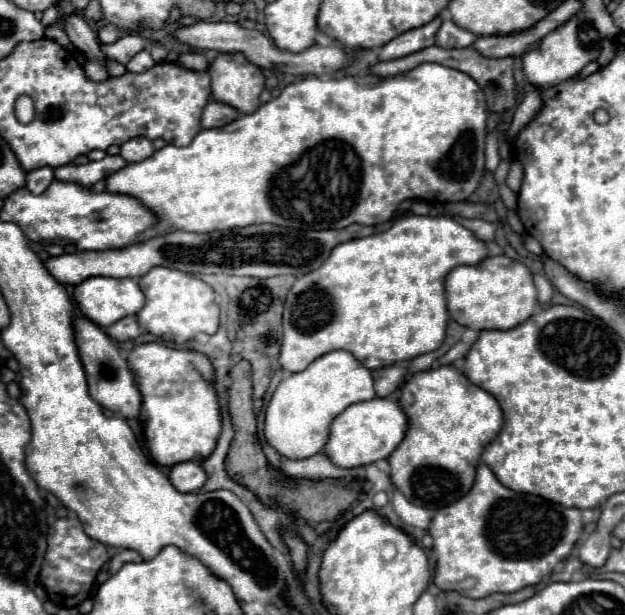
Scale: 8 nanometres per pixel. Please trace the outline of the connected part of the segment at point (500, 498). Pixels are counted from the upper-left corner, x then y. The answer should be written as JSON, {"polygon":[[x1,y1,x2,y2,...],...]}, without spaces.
{"polygon":[[480,463,472,489,452,505,438,509,430,521,428,533,434,539,432,553,436,555,436,587,478,599,490,593,514,593,528,585,536,585,542,575,550,573,570,555,570,549,582,535,582,511,574,507,566,509,536,495,516,493,504,487,488,469,488,465]]}

